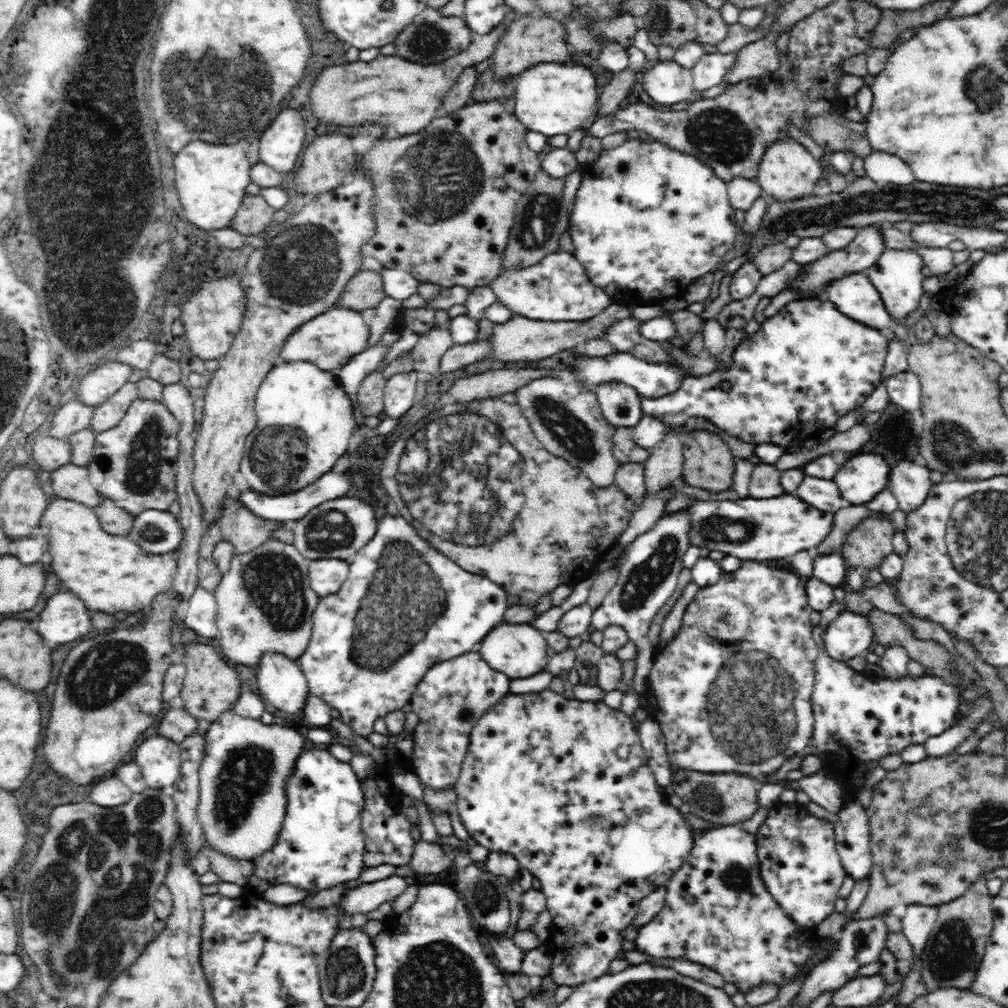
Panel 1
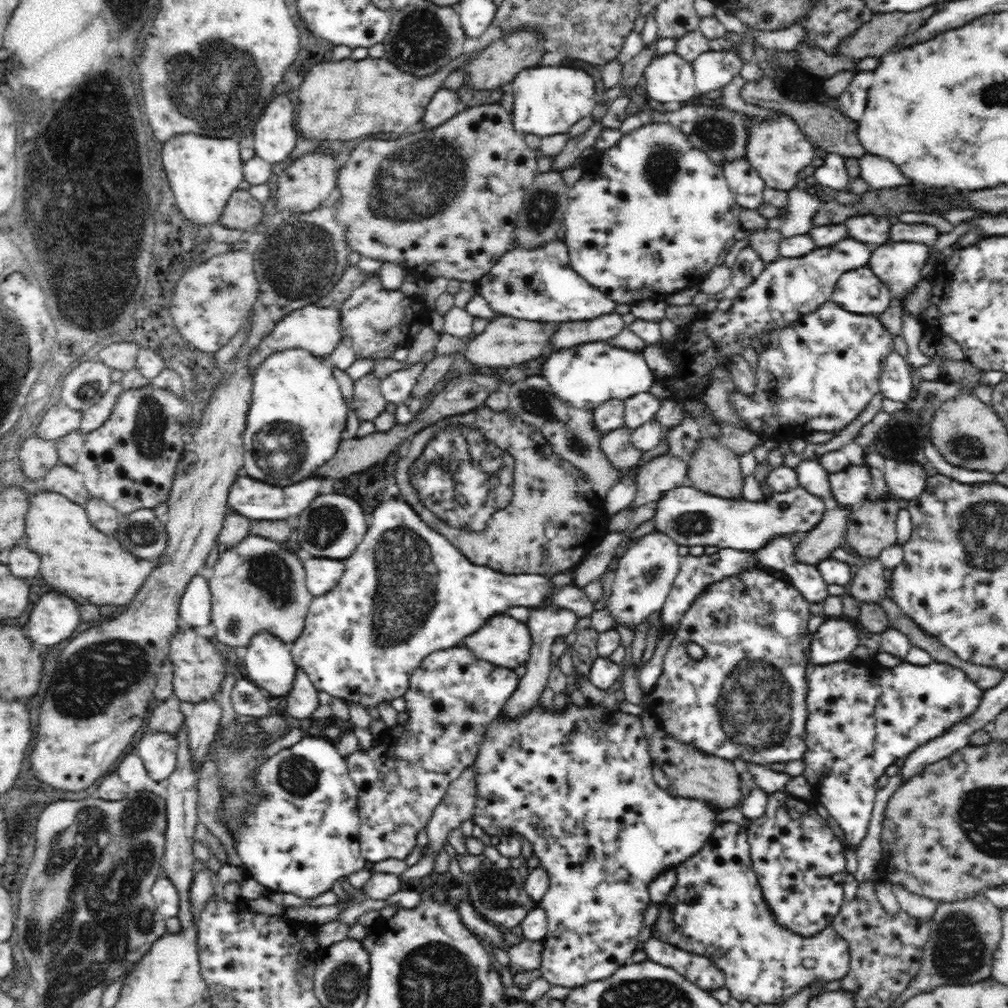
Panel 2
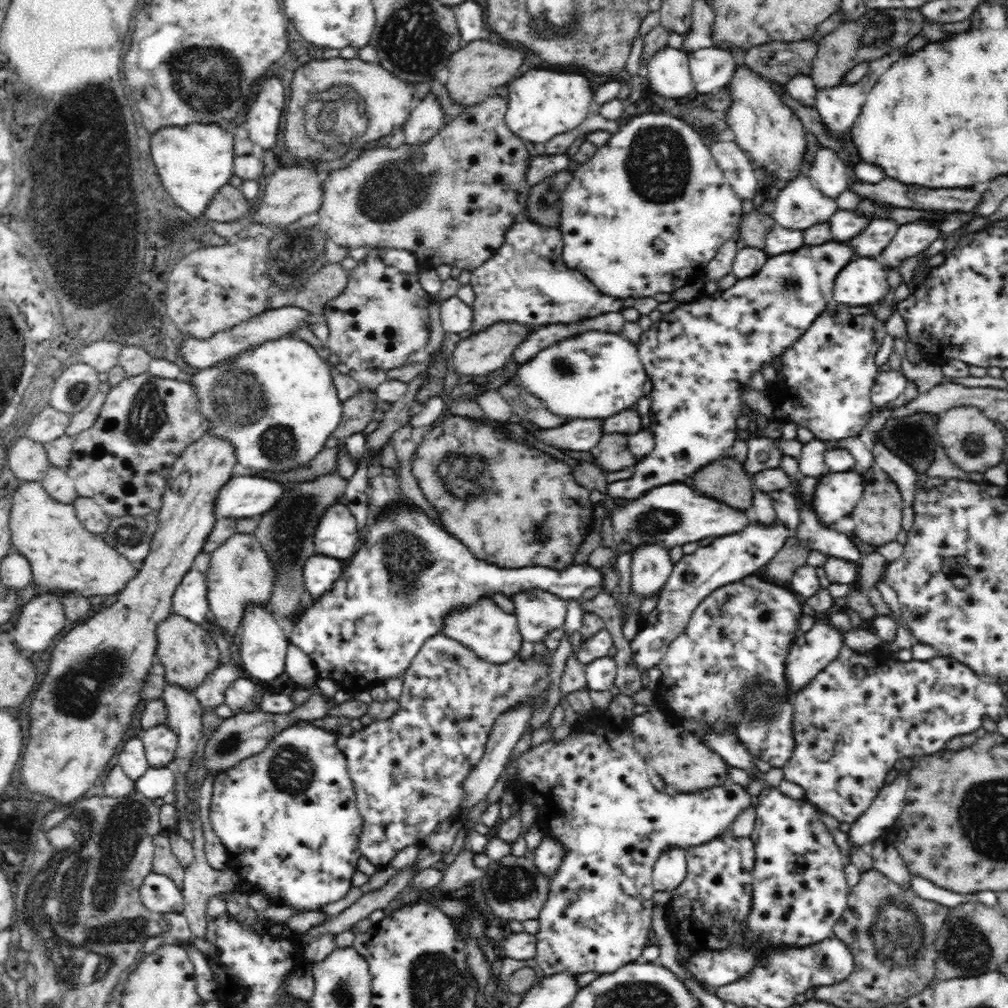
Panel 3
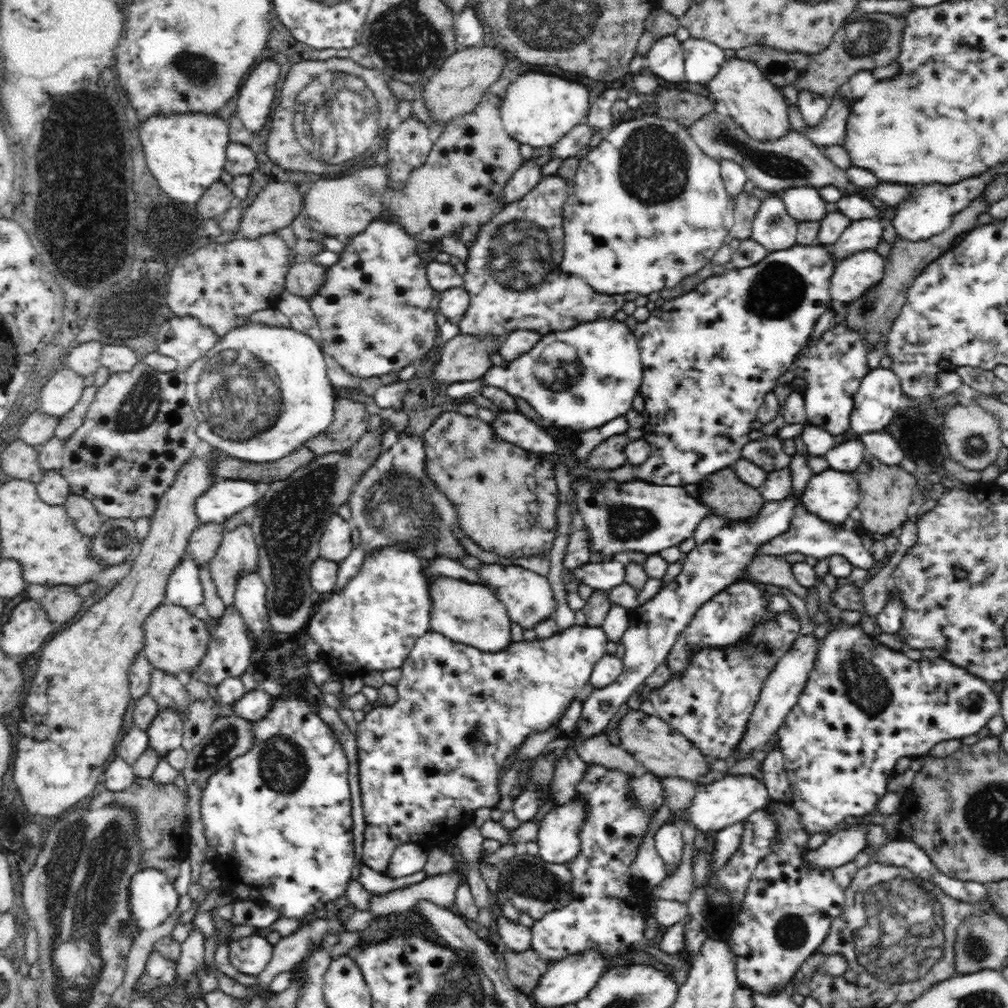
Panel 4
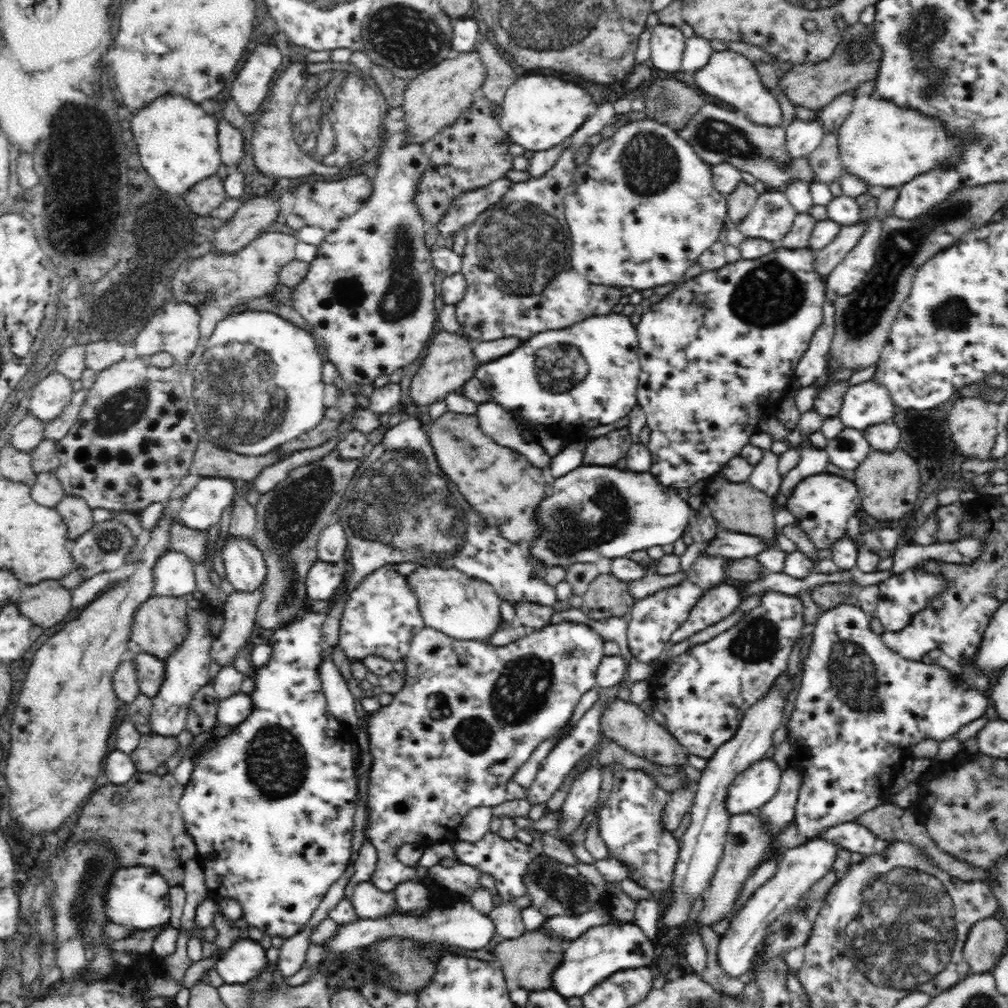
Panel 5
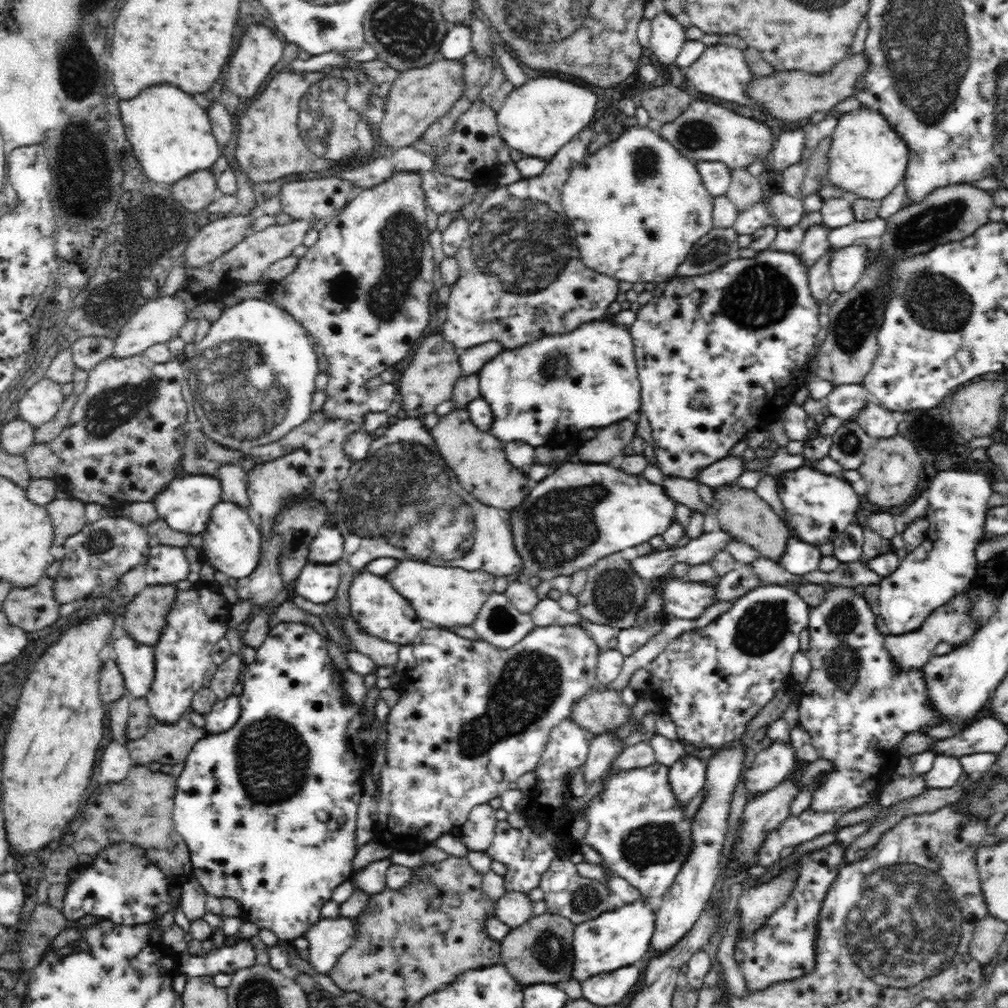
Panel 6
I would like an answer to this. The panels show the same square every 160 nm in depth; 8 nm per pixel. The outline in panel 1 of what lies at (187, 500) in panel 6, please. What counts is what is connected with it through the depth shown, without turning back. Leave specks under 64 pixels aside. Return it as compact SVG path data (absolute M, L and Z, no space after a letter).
M334 470L324 473L316 482L309 484L306 488L298 489L294 494L284 494L284 496L266 496L258 492L245 492L241 494L239 500L244 502L254 515L261 519L276 520L278 523L295 522L304 518L313 508L320 506L323 502L346 497L352 484L353 474L351 472L336 472Z

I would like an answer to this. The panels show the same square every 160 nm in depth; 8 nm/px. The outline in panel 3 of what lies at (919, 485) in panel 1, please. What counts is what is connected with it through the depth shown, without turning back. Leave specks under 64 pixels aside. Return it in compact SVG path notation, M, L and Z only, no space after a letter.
M876 442L873 450L873 456L876 458L876 466L882 471L886 470L888 476L896 483L902 500L912 505L917 491L917 482L919 473L912 464L898 458L888 448Z

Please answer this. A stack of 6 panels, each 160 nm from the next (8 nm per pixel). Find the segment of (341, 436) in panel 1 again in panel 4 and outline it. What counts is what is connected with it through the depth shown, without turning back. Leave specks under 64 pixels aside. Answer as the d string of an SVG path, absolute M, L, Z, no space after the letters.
M244 324L236 329L230 329L210 350L204 354L195 363L192 363L185 372L186 382L186 399L188 405L195 412L199 425L196 429L197 435L203 442L206 442L210 448L218 449L225 456L236 458L245 462L252 463L268 463L276 462L282 458L286 458L292 452L298 452L300 448L306 447L306 443L318 433L324 432L325 428L330 426L334 420L335 407L335 388L327 376L326 362L321 346L314 341L306 333L297 332L292 328L277 328L276 326L259 326L258 324Z

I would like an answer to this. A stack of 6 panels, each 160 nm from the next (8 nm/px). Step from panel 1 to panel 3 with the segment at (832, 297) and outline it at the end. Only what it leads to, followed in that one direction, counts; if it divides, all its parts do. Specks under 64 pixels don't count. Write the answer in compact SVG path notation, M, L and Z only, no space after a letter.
M856 257L835 278L833 303L849 309L888 300L893 289L886 278L888 272L878 258Z

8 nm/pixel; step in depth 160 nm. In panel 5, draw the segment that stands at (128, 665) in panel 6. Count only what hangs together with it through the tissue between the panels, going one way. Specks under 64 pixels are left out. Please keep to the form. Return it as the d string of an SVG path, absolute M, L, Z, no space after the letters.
M133 645L128 646L126 657L131 660L134 667L139 692L153 697L163 680L165 661L148 652L136 649Z

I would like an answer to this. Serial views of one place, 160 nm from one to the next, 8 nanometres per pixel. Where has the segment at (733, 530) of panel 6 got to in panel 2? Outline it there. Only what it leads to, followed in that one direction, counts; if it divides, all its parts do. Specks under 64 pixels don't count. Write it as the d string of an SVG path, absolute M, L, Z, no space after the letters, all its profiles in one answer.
M701 439L691 460L685 465L690 484L720 498L738 498L744 478L739 456L724 447L718 439Z

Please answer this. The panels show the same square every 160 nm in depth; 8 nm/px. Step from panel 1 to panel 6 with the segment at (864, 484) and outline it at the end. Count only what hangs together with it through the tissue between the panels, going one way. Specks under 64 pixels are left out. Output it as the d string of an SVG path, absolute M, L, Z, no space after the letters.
M800 467L781 472L776 477L777 493L786 512L791 538L818 545L833 542L850 523L858 510L858 494L844 478Z

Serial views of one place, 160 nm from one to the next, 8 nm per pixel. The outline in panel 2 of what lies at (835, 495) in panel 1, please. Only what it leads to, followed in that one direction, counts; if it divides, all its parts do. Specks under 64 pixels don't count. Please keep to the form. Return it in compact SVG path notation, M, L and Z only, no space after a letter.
M804 460L796 468L798 473L798 486L806 489L808 493L822 499L826 508L832 509L834 503L833 492L828 480L828 471L817 460Z

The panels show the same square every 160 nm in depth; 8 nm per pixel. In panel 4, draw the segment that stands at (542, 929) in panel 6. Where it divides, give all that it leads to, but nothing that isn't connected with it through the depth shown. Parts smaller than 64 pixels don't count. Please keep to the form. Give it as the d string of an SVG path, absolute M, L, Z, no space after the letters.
M532 948L524 952L514 952L508 949L504 954L504 960L508 978L525 995L531 994L550 965L542 961Z

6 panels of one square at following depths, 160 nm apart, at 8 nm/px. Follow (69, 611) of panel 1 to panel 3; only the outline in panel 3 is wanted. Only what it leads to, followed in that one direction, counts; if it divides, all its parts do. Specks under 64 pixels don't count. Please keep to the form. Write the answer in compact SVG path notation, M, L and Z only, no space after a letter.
M38 596L22 608L16 626L8 634L20 650L40 652L54 642L68 622L58 596Z

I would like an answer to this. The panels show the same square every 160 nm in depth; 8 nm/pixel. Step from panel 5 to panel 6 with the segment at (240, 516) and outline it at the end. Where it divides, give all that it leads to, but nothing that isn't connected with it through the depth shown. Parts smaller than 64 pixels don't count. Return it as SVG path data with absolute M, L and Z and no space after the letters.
M222 463L218 465L218 482L221 486L221 500L235 501L247 508L246 472L239 463Z

